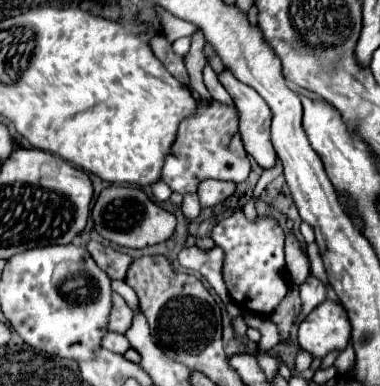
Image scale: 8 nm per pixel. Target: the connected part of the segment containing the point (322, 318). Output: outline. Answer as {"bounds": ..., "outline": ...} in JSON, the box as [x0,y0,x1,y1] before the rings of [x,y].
{"bounds":[298,299,350,359],"outline":[[[328,299],[302,325],[298,325],[298,345],[322,359],[330,351],[344,351],[350,341],[350,321],[340,303]]]}

